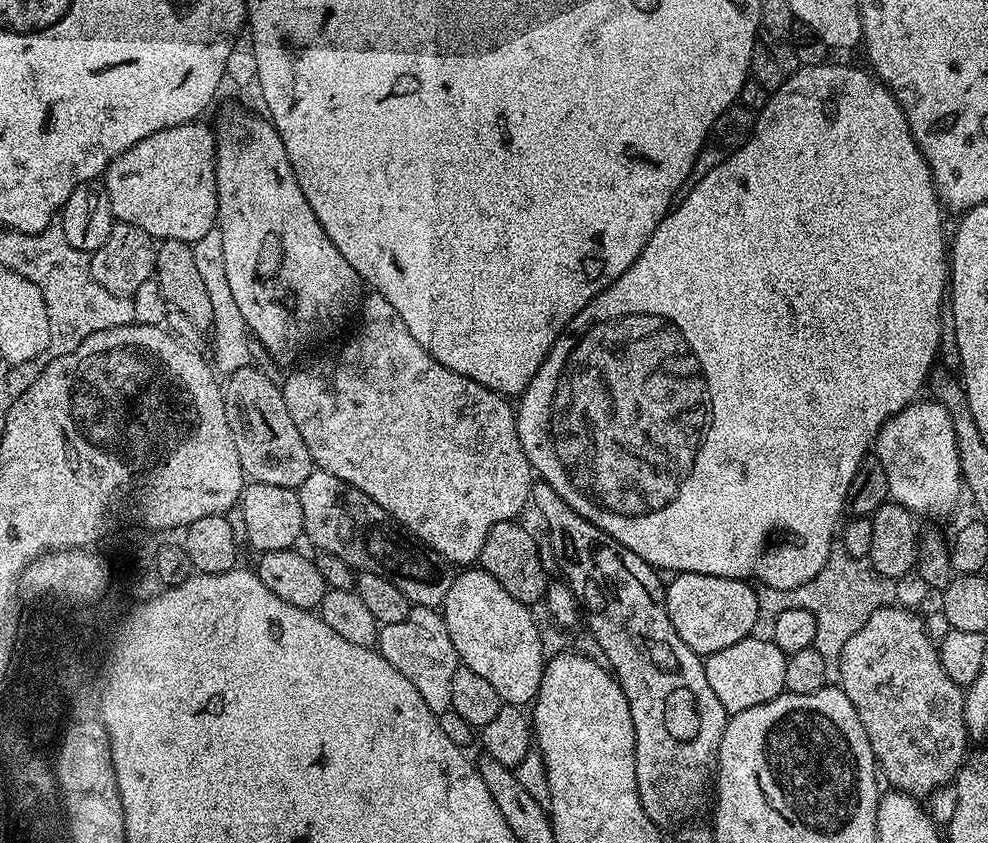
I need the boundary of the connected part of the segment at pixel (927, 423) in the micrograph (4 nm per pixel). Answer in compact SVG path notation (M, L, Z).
M917 399L890 417L876 433L874 458L886 470L891 503L902 505L917 517L933 516L936 520L946 519L959 506L965 483L960 476L954 422L946 414L946 406L937 400Z

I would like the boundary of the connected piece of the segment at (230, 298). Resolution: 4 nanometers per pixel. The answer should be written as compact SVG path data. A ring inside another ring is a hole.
M212 229L195 242L192 253L198 267L198 274L209 295L212 316L212 364L215 371L222 376L229 376L238 369L251 365L252 352L250 350L250 336L247 324L242 318L242 310L238 302L234 302L234 294L231 293L230 282L227 281L226 262L222 255L222 236L219 229ZM250 341L250 342L249 342Z

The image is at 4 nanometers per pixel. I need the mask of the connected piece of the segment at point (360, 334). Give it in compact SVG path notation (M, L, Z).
M369 291L359 305L359 312L360 325L349 338L348 345L337 356L316 360L313 364L290 373L282 381L286 412L290 418L294 418L294 426L298 426L298 434L302 434L302 442L306 442L306 450L310 450L313 465L319 471L334 474L334 478L342 478L342 482L362 490L366 498L374 498L374 502L378 502L378 506L382 506L382 510L386 510L405 533L411 534L425 548L433 548L438 554L442 554L442 558L446 558L454 566L475 565L482 554L482 546L486 546L486 534L490 534L490 530L498 526L498 522L516 520L519 512L524 507L527 509L530 504L534 473L522 450L522 442L518 442L513 405L494 390L462 374L454 374L454 370L442 366L442 362L426 354L426 350L422 350L422 342L414 339L406 322L398 318L398 310L394 310L394 306L390 306L390 302L382 298L382 294Z

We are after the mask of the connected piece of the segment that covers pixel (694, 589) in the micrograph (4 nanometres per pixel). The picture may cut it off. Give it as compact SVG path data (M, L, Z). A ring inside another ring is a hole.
M682 572L671 579L664 593L668 617L674 630L678 630L678 638L682 638L697 656L706 658L718 650L726 650L726 646L734 646L734 642L742 642L757 631L756 623L762 620L762 613L756 588L748 580L697 572Z

